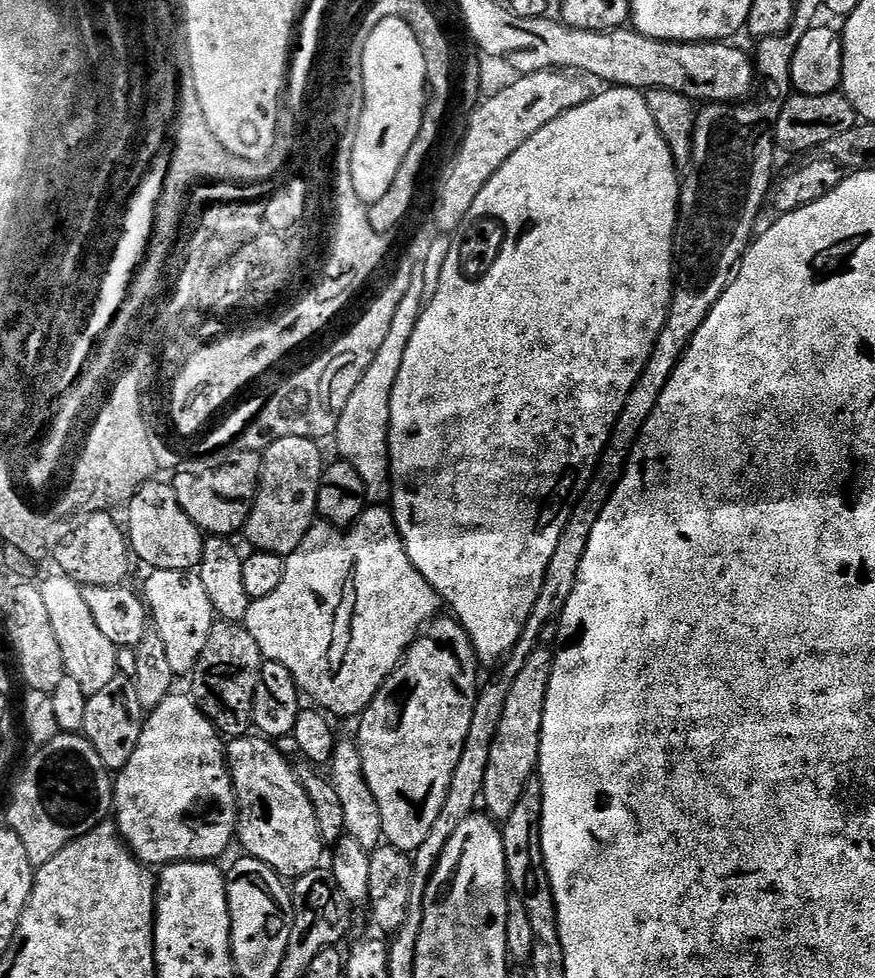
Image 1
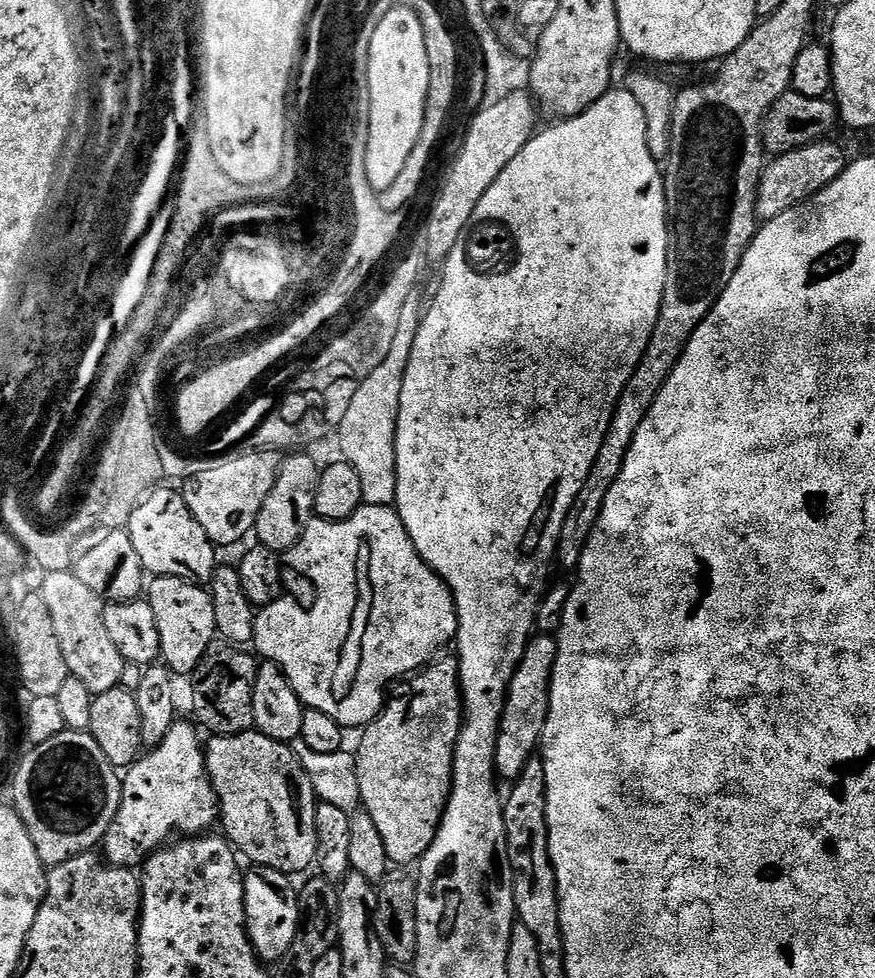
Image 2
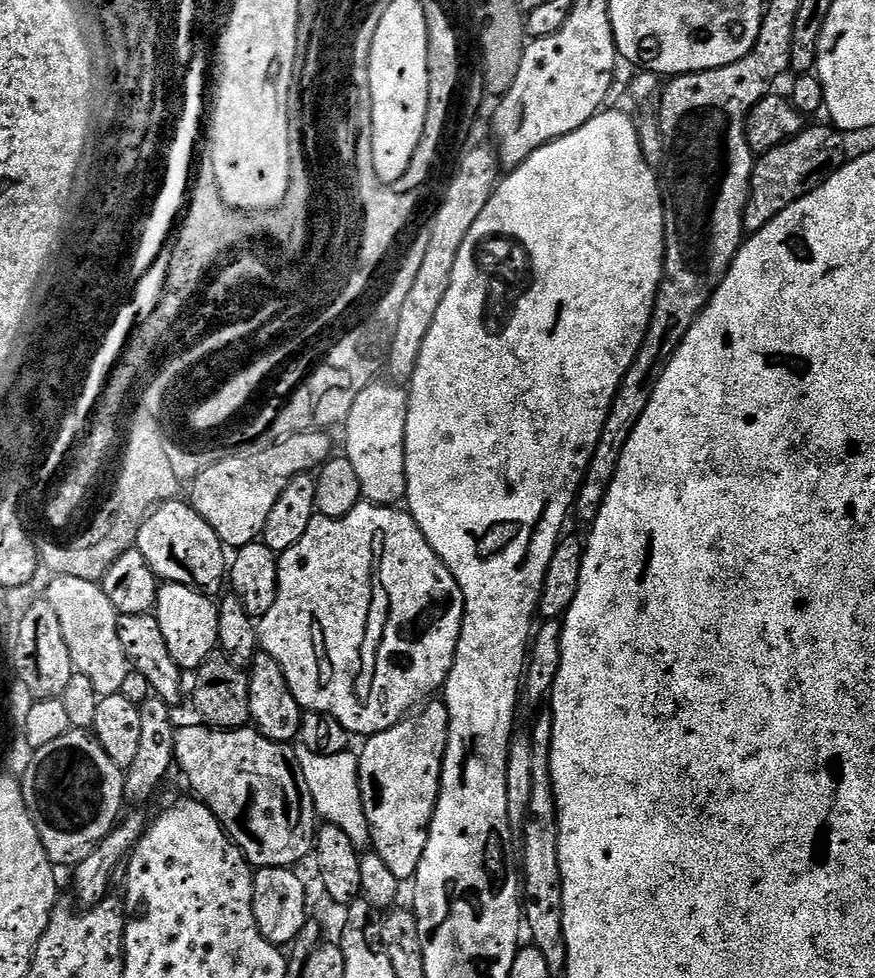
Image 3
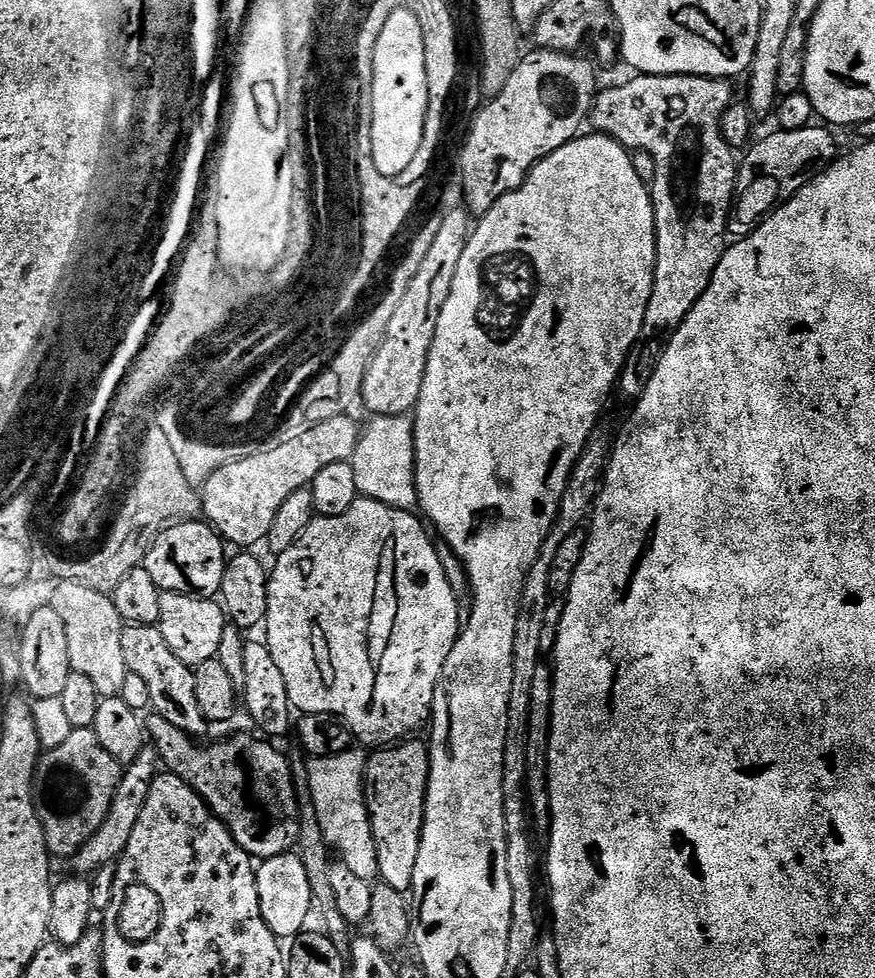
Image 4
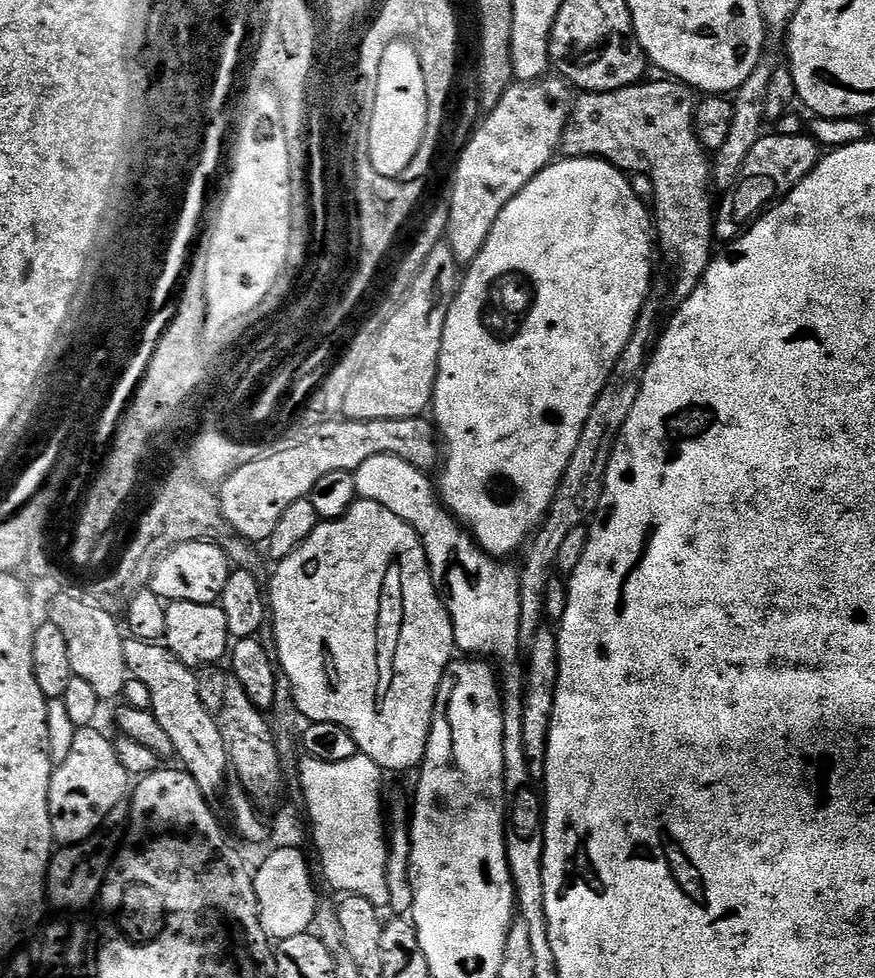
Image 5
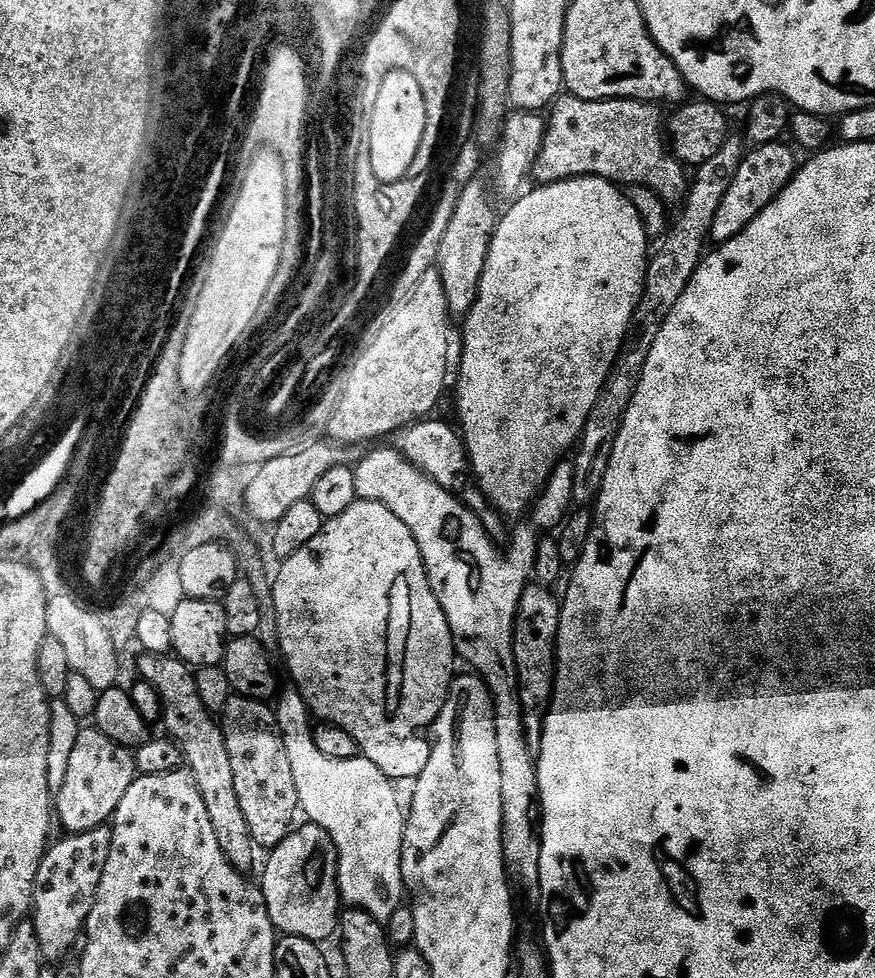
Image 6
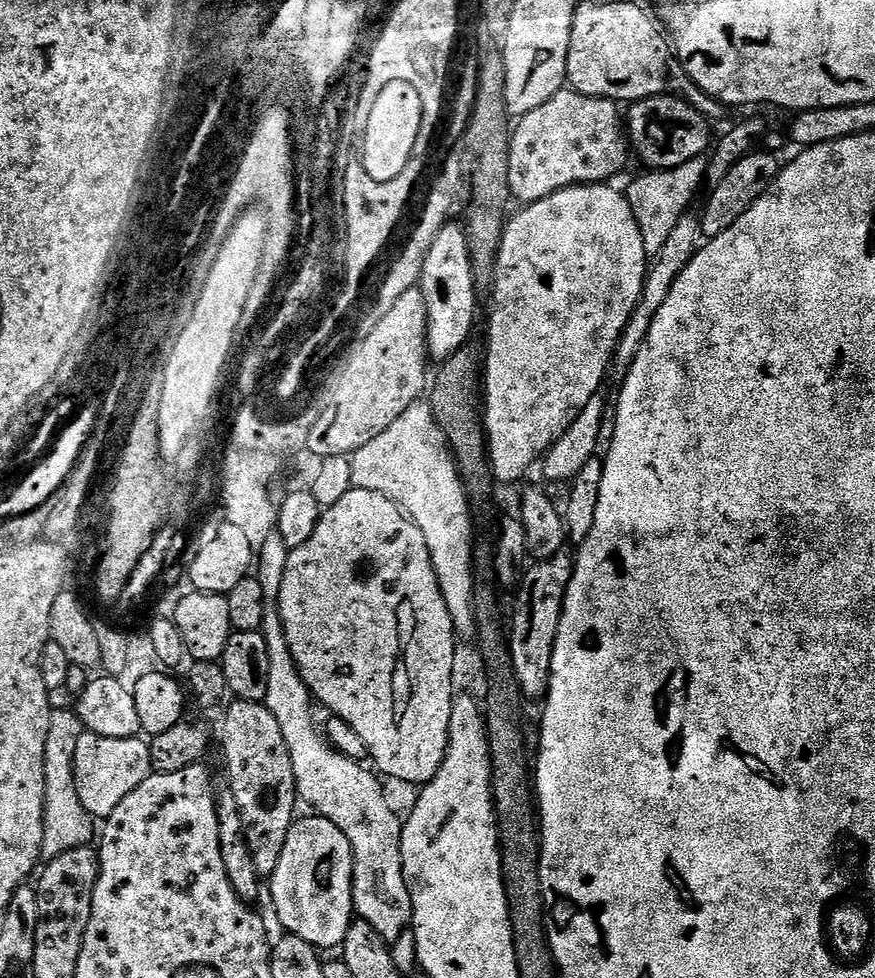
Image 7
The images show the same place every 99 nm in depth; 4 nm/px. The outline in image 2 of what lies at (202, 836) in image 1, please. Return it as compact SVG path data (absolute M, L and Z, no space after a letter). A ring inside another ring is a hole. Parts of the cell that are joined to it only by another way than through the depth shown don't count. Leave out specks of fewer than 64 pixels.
M195 723L173 724L157 748L141 755L140 759L123 773L118 814L114 814L114 822L110 822L110 830L106 830L102 841L103 859L113 868L139 869L153 852L160 851L173 837L195 838L207 833L212 823L217 823L220 800L208 777L208 767L204 761L206 748L202 740L200 744L199 734L201 735Z

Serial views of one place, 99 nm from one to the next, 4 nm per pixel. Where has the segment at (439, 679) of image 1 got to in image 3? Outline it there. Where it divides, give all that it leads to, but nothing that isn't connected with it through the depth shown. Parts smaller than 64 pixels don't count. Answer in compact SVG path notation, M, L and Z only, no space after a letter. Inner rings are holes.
M432 698L419 710L413 711L394 726L390 726L390 730L382 730L367 737L363 741L364 749L359 749L358 752L360 793L362 806L366 810L366 822L372 835L370 844L378 858L386 862L386 867L394 874L394 878L401 882L411 881L415 877L418 862L422 862L422 854L426 850L430 822L440 793L440 775L449 726L450 718L443 699Z

